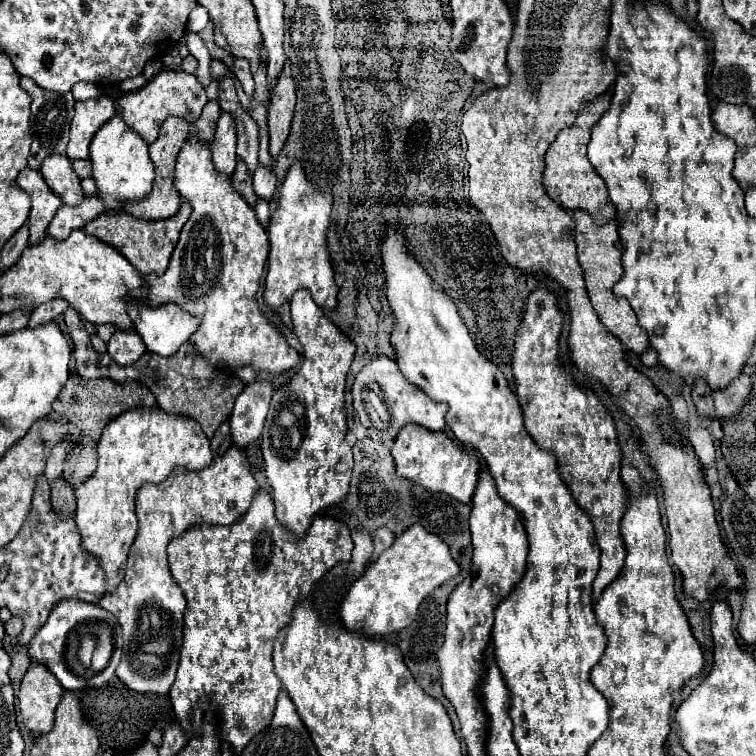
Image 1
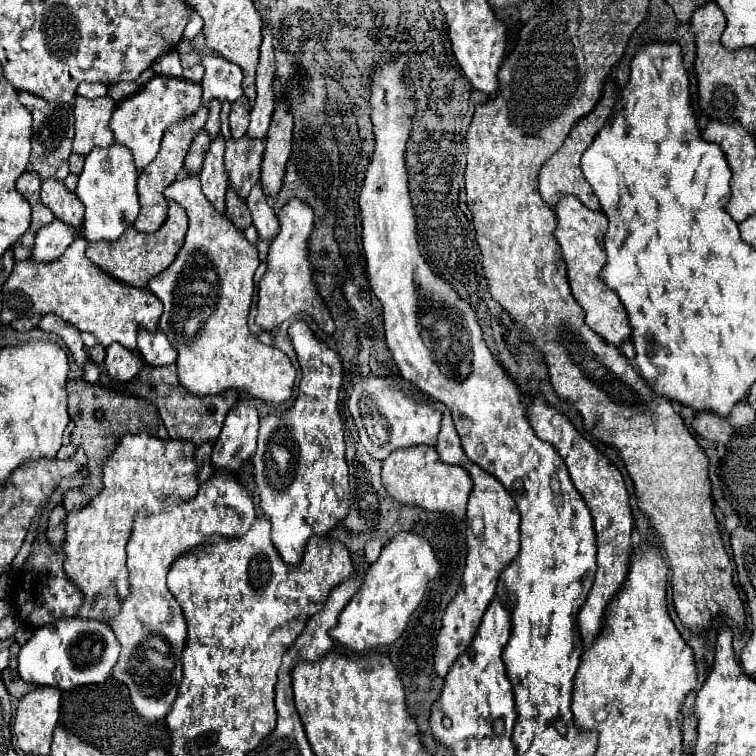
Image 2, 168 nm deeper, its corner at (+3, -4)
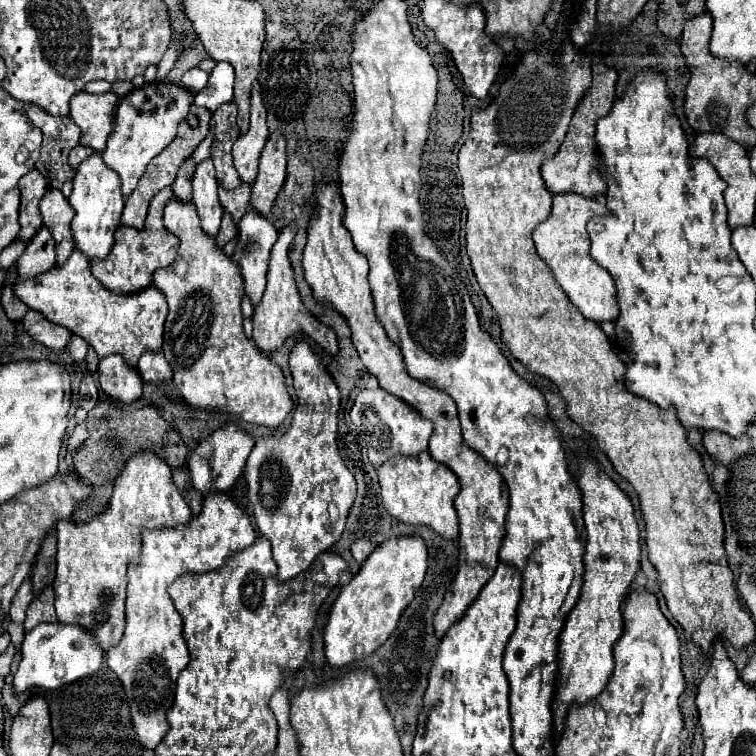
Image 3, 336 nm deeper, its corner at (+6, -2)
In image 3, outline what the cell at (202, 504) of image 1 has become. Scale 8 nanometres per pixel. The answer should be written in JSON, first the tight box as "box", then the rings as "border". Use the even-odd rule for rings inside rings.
{"box":[106,496,256,750],"border":[[[210,496],[210,500],[204,500],[200,516],[192,518],[186,528],[142,532],[140,564],[128,570],[124,638],[106,654],[108,668],[120,678],[126,690],[134,732],[142,748],[154,750],[166,736],[170,728],[166,712],[174,702],[176,680],[190,662],[182,638],[182,620],[166,588],[180,576],[220,570],[234,552],[248,548],[254,540],[256,532],[248,516],[228,496]]]}

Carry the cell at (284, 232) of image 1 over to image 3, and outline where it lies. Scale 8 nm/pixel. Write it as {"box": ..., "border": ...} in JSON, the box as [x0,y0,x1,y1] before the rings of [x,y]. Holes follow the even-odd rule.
{"box":[254,226,338,356],"border":[[[288,226],[280,232],[276,244],[274,244],[274,252],[270,258],[270,268],[268,268],[268,284],[266,284],[266,292],[262,296],[262,302],[258,304],[258,308],[254,308],[254,344],[260,352],[276,352],[282,348],[282,344],[286,342],[286,338],[296,336],[296,334],[306,334],[310,336],[316,344],[320,344],[320,348],[324,352],[328,352],[330,356],[334,356],[338,352],[338,342],[336,342],[336,334],[334,330],[330,330],[328,326],[324,326],[320,320],[316,320],[302,304],[296,282],[294,282],[294,272],[288,260],[288,246],[292,242],[296,234],[294,226]]]}

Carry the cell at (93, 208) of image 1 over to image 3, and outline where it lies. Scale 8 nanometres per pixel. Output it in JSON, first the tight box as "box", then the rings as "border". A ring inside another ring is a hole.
{"box":[18,228,56,278],"border":[[[40,228],[40,232],[32,238],[26,252],[18,260],[18,274],[20,278],[36,278],[50,268],[54,268],[56,252],[54,252],[54,240],[46,228]]]}

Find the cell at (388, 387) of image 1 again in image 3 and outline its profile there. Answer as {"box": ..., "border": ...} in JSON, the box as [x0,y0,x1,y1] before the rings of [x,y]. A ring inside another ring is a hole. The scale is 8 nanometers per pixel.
{"box":[350,388,432,468],"border":[[[366,388],[358,394],[352,410],[350,410],[352,422],[358,426],[358,430],[364,434],[368,458],[378,468],[392,456],[416,456],[428,448],[428,440],[432,434],[432,424],[426,418],[420,418],[418,412],[414,412],[410,406],[406,406],[396,396],[388,394],[382,388]]]}

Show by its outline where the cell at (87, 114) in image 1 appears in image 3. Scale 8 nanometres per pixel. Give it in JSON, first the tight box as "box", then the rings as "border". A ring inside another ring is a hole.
{"box":[70,92,118,152],"border":[[[80,92],[70,100],[70,118],[82,130],[80,142],[96,152],[106,148],[106,140],[114,130],[114,114],[118,106],[114,92],[88,94]]]}

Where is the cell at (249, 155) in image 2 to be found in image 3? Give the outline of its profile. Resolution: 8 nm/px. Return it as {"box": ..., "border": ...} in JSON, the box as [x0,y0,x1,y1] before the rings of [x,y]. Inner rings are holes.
{"box":[218,184,250,224],"border":[[[242,184],[234,192],[226,192],[224,188],[220,188],[218,196],[220,196],[222,208],[232,216],[234,224],[238,224],[240,218],[248,212],[248,204],[250,204],[250,184]]]}

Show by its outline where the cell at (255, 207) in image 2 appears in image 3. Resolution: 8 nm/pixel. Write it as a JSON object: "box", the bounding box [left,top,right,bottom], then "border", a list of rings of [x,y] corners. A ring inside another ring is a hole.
{"box":[232,210,278,306],"border":[[[254,210],[246,212],[246,216],[238,224],[238,242],[232,254],[232,260],[240,266],[246,296],[256,306],[266,288],[266,272],[270,250],[278,238],[278,230],[264,216]]]}

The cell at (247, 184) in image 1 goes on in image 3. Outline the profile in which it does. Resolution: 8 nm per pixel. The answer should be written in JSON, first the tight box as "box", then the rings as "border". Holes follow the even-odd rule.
{"box":[216,216,236,246],"border":[[[224,216],[222,218],[222,226],[220,226],[220,232],[218,232],[218,236],[216,236],[216,244],[218,246],[224,246],[228,240],[232,240],[236,236],[236,226],[232,224],[232,220],[230,220],[230,216]]]}

